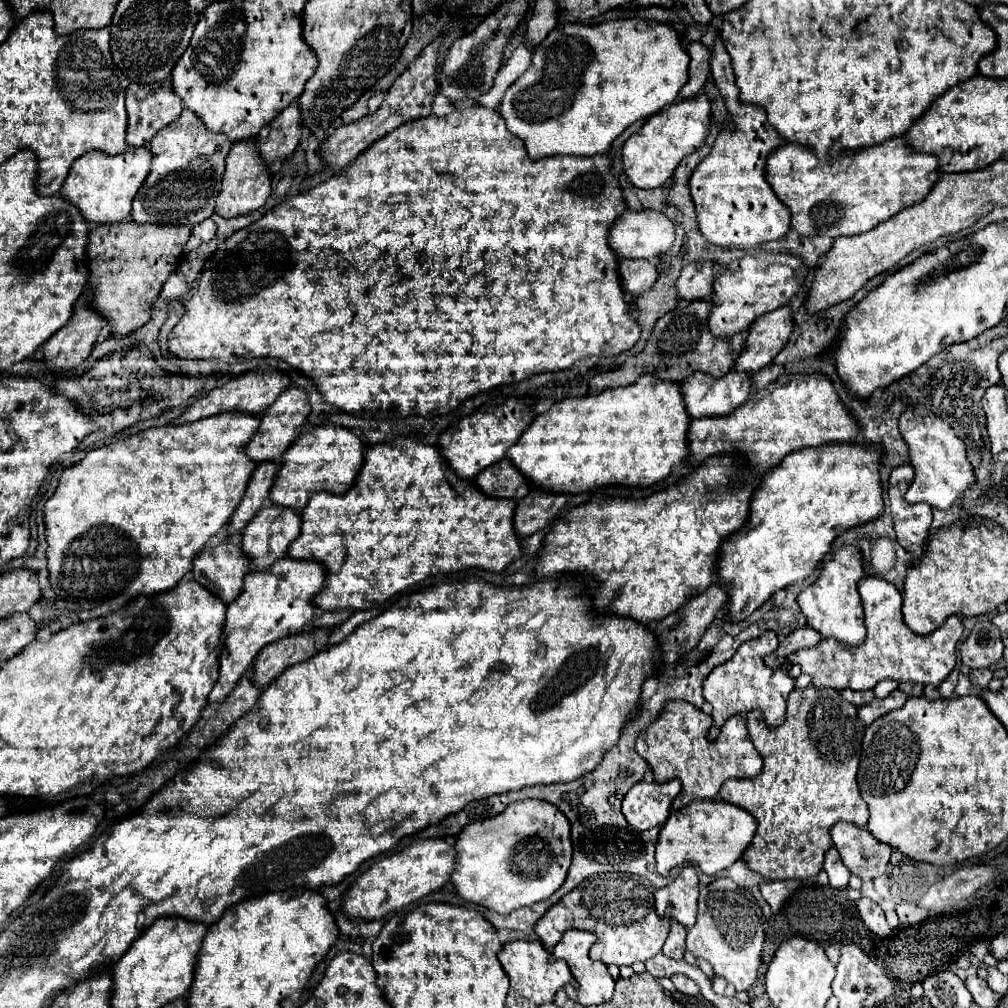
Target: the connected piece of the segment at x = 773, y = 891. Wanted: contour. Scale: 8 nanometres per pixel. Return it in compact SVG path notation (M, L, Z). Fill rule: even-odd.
M775 880L775 882L763 882L761 884L761 894L765 902L771 906L771 910L777 914L785 900L801 886L799 880Z

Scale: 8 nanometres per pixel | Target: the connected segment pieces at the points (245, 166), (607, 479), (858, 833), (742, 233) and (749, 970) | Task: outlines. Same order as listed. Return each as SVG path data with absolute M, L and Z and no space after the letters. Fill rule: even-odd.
M255 138L237 140L231 146L231 152L227 154L227 168L223 174L223 186L217 198L217 214L223 218L233 218L241 214L249 214L265 204L265 200L271 194L271 174L269 166L259 160L259 152L255 152Z
M639 376L635 384L623 388L609 388L581 398L565 398L553 404L547 412L535 416L517 444L509 448L507 458L527 476L527 480L531 480L533 486L547 492L579 494L611 484L647 488L665 480L673 466L687 460L689 424L691 416L683 404L679 382Z
M839 822L831 828L831 838L851 874L861 880L875 880L885 872L893 848L873 838L867 828Z
M717 38L713 46L711 74L719 94L723 96L727 112L731 112L731 128L723 128L719 132L711 154L695 168L689 180L699 230L707 242L723 248L755 248L763 242L779 240L791 230L791 212L775 196L765 178L769 154L787 144L787 140L783 140L783 136L771 128L763 108L757 104L743 104L739 100L739 88L735 84L731 58L721 38Z
M717 878L701 890L697 922L687 930L687 950L695 958L707 960L715 974L723 976L735 990L749 990L759 974L763 942L763 912L749 890L739 888L729 878Z

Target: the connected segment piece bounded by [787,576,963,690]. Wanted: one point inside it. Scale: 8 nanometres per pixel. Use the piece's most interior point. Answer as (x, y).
(891, 652)

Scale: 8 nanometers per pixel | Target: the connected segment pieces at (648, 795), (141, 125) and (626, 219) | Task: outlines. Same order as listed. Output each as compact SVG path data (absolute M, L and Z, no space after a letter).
M643 780L637 782L623 798L623 814L627 822L635 830L649 830L653 826L665 824L671 812L671 802L679 794L679 790L679 780L665 784L647 784Z
M131 82L127 88L127 114L129 114L129 126L127 126L127 144L131 148L145 146L151 142L151 138L179 118L183 112L183 100L171 92L171 82L155 82L155 84L139 84Z
M627 210L623 212L609 234L609 244L615 250L615 254L619 258L645 258L645 260L653 260L661 254L665 254L675 240L675 226L673 222L663 214L663 212L655 212L655 210Z

